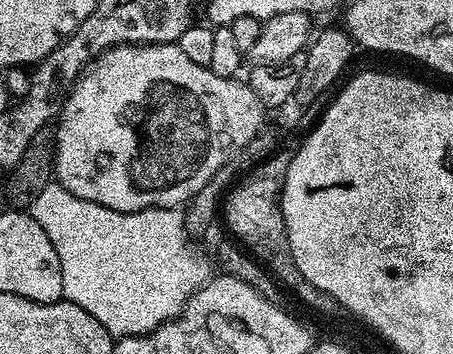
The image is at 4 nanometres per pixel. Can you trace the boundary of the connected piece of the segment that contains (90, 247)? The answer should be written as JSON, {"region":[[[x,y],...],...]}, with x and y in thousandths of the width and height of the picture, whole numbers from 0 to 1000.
{"region":[[[126,514],[99,525],[64,579],[64,605],[108,661],[135,740],[139,845],[196,876],[247,955],[318,949],[391,893],[461,780],[435,703],[413,669],[415,624],[395,588],[322,588],[300,599],[241,593],[214,571],[152,548]]]}

